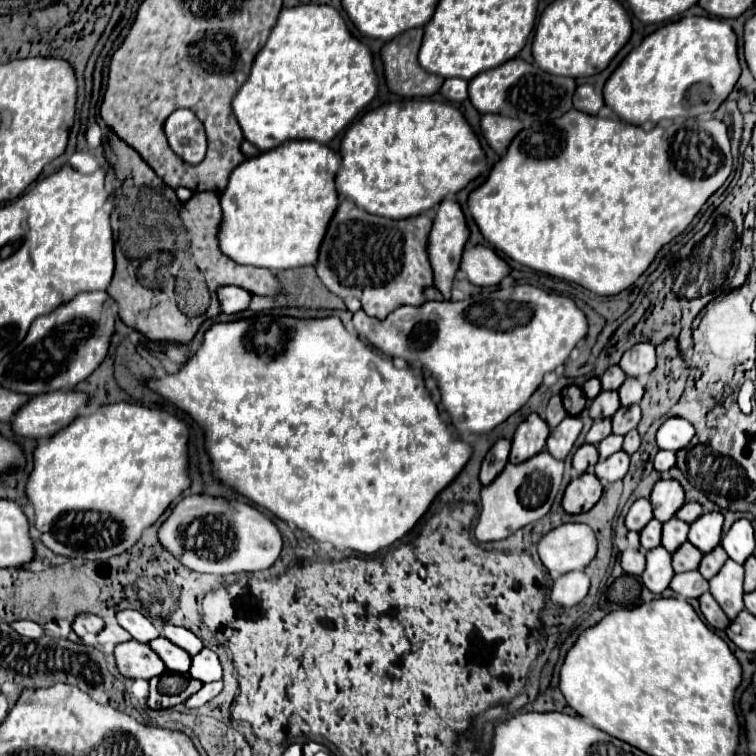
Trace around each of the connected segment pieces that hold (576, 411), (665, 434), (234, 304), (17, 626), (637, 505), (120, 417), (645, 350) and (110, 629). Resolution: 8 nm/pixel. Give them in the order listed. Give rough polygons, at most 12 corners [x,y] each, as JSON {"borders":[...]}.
{"borders":[[[581,387],[561,391],[563,405],[573,417],[587,409],[587,397]],[[669,417],[657,431],[657,445],[681,451],[691,445],[695,427]],[[227,285],[219,289],[223,313],[249,309],[251,293]],[[35,621],[11,623],[25,637],[41,637],[45,629]],[[649,499],[633,503],[625,517],[631,531],[641,531],[653,519]],[[136,402],[35,449],[57,555],[131,549],[191,485],[189,427]],[[651,343],[631,347],[619,367],[645,377],[657,365]],[[107,623],[97,635],[99,645],[131,639],[119,623]]]}

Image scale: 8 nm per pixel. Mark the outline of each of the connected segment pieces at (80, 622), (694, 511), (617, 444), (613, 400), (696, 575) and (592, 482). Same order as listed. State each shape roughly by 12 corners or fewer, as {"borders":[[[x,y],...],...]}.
{"borders":[[[83,613],[75,619],[73,631],[79,637],[103,629],[101,617]],[[685,503],[677,519],[687,523],[703,515],[699,503]],[[609,435],[597,445],[603,459],[621,451],[623,437]],[[603,391],[587,409],[593,419],[617,413],[619,393]],[[699,571],[679,573],[671,589],[685,599],[709,591],[709,581]],[[593,473],[569,483],[563,509],[571,515],[589,511],[603,495]]]}

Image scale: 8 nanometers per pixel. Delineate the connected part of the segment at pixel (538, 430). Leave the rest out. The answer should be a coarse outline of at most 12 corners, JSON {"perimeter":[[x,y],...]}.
{"perimeter":[[531,413],[515,431],[509,461],[545,449],[551,429]]}

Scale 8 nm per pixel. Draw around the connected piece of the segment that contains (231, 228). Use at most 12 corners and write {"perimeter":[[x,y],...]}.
{"perimeter":[[287,141],[221,193],[221,251],[313,265],[339,207],[339,155]]}

